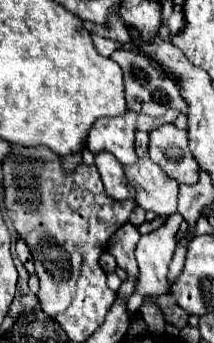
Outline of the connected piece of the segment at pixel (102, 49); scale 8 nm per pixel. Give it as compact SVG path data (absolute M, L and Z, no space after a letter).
M92 35L92 41L94 41L96 51L100 55L106 55L106 57L110 57L112 51L116 51L116 49L122 47L118 41L112 41L112 39L106 39L106 37L98 37L98 35Z

